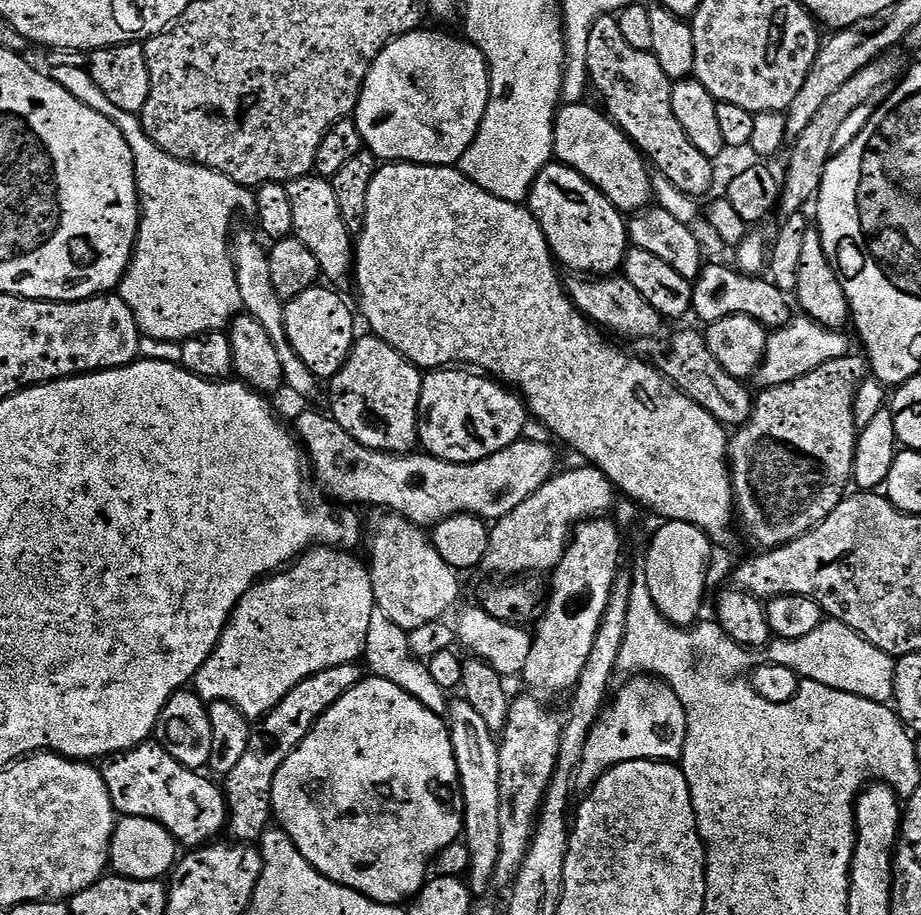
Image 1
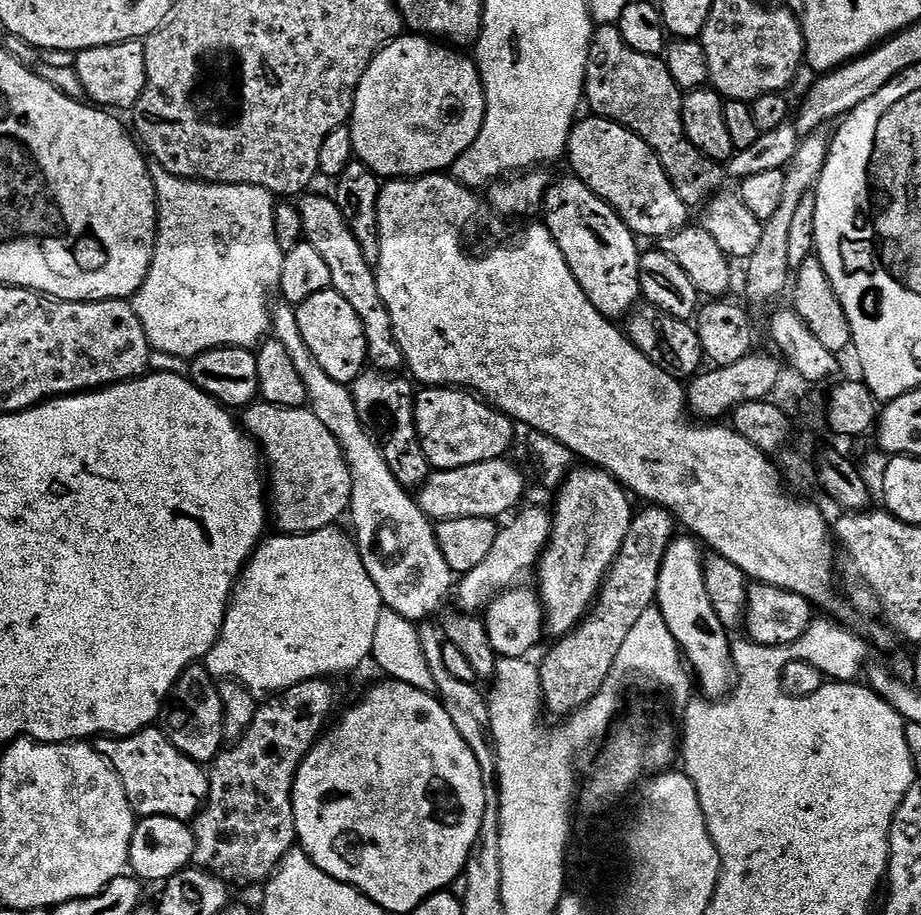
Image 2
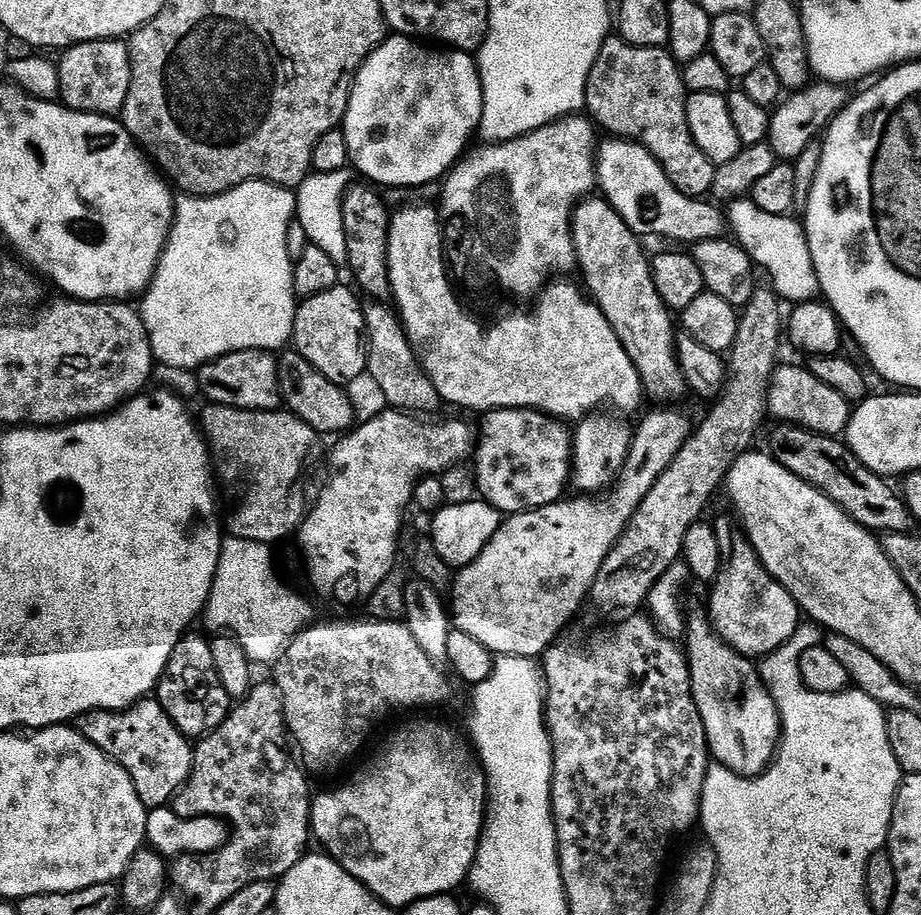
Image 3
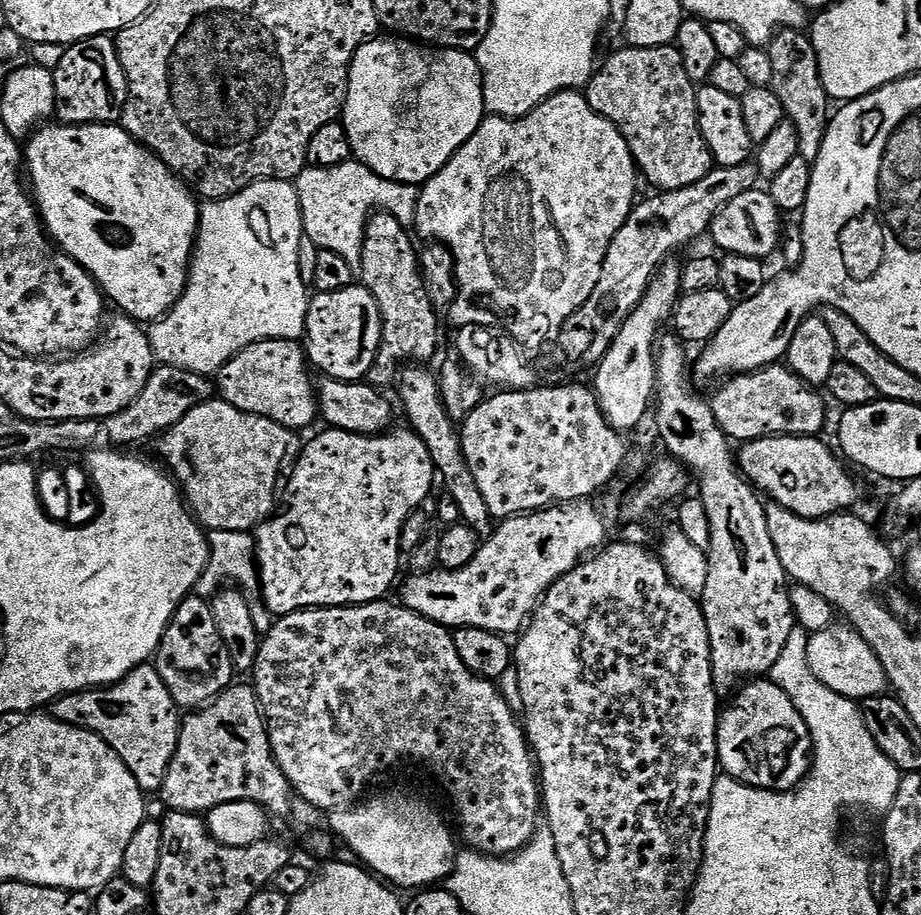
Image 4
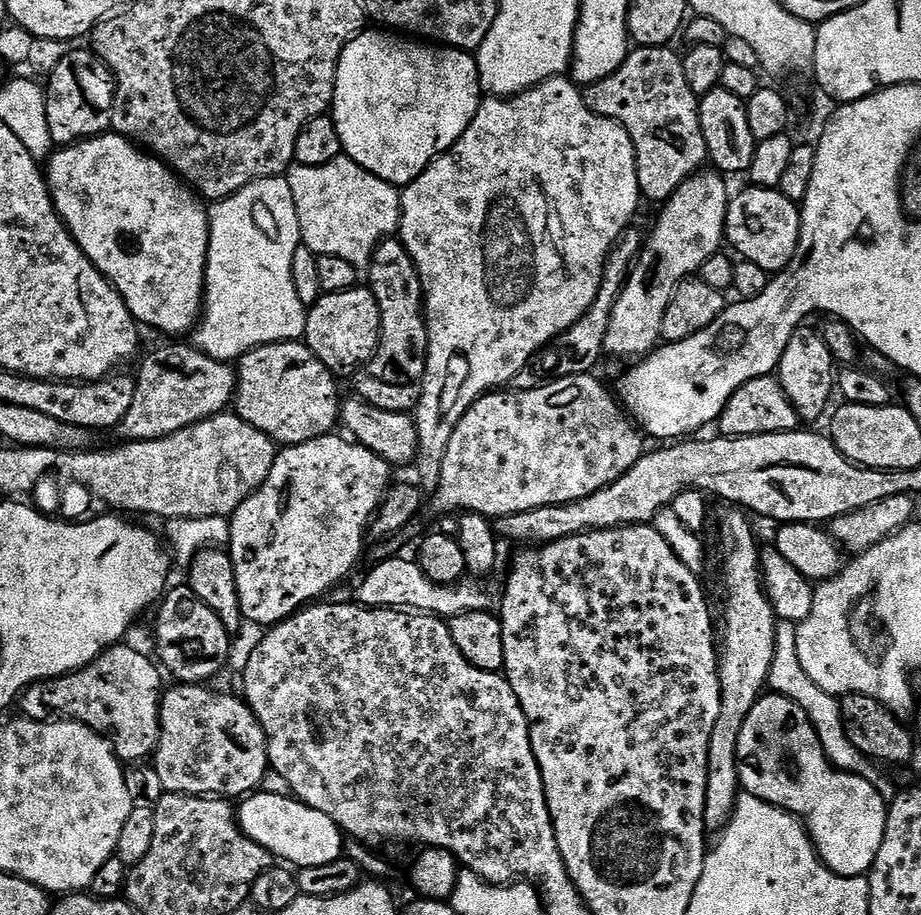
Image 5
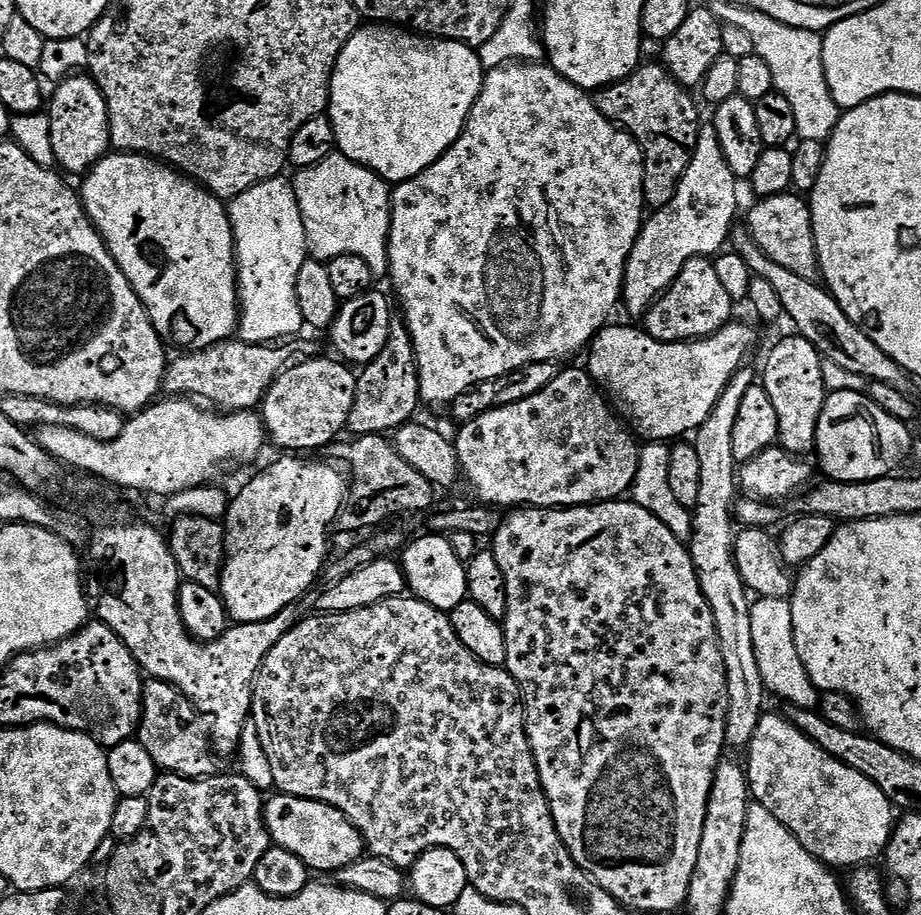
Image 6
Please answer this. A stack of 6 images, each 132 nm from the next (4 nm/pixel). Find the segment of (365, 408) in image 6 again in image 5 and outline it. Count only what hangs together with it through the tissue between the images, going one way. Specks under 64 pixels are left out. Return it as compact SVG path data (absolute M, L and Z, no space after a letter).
M399 238L381 240L376 245L366 275L380 311L380 345L372 359L355 373L355 395L370 402L370 406L378 406L378 410L411 413L420 402L428 361L424 287L414 266L414 258L410 258Z

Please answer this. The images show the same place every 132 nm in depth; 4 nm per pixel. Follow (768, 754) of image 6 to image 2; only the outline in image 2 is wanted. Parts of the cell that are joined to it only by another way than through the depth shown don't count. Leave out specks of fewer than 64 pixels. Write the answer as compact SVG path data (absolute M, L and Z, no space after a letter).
M676 538L666 550L654 604L662 610L662 618L666 618L666 626L670 626L674 642L678 642L684 653L699 691L701 688L704 691L701 693L709 700L723 700L736 682L736 663L732 661L734 640L728 637L731 636L729 628L722 626L714 610L714 602L710 602L710 594L706 594L704 556L700 552L701 545L695 539L692 540Z

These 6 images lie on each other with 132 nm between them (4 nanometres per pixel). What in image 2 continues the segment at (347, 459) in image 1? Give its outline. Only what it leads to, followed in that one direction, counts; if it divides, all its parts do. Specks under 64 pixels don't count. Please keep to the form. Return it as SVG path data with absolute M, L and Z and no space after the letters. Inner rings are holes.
M253 403L243 409L242 427L256 441L266 465L270 516L284 534L317 532L333 527L352 503L352 479L342 446L307 407L283 408ZM501 458L462 466L445 472L436 470L418 490L420 509L433 522L458 518L496 520L504 516L524 496L524 476L511 464L511 459Z

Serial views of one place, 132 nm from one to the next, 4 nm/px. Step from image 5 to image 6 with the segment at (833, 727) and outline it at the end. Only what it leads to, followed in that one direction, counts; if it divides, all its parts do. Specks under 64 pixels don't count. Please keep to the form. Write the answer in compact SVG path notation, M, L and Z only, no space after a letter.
M762 596L752 600L750 631L754 638L754 655L758 657L758 670L769 693L772 692L788 706L815 709L820 703L820 692L814 686L802 658L798 658L798 646L794 646L794 618L791 599Z

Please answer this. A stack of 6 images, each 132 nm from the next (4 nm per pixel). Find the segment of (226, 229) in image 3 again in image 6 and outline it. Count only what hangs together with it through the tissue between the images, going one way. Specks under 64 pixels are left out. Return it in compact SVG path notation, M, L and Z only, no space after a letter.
M284 178L267 180L261 184L256 184L250 190L238 194L227 205L228 217L232 223L232 236L236 239L236 287L238 289L238 336L248 344L270 344L273 342L284 342L287 336L296 336L300 328L305 327L302 318L302 310L298 310L298 294L296 293L296 283L298 282L298 270L302 270L305 260L309 259L308 239L306 238L306 226L302 222L302 210L298 210L298 198L292 188L291 183Z

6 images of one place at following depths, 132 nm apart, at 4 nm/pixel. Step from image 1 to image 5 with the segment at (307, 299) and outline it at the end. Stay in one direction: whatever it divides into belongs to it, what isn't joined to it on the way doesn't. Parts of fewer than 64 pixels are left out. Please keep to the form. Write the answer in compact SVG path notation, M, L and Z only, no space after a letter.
M357 286L345 292L321 295L317 304L307 309L303 343L333 374L355 373L364 367L380 345L380 311L374 294L367 287Z

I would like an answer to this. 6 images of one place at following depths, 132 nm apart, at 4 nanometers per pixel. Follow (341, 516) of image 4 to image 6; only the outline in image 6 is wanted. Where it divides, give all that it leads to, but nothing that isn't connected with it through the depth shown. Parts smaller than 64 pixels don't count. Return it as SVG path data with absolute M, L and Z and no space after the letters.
M284 454L281 456L284 456L284 457L282 457L281 460L274 461L273 464L269 466L269 468L262 469L261 472L258 473L257 476L254 477L253 480L250 481L249 484L246 485L245 488L242 489L241 492L237 494L237 496L233 495L231 497L230 503L228 505L228 515L225 516L222 521L224 525L224 569L222 570L222 578L220 579L220 586L219 586L218 591L219 591L220 597L224 599L224 605L226 606L226 610L228 611L229 617L231 617L231 619L235 621L235 623L237 624L249 624L250 622L262 622L263 620L269 620L270 618L274 618L286 606L290 606L291 604L297 603L297 601L301 599L299 596L302 595L303 592L306 591L307 588L310 587L311 584L314 583L315 580L319 578L320 571L322 571L324 568L324 563L326 563L325 568L326 568L326 565L329 563L328 531L330 531L331 528L334 528L334 525L337 523L337 521L339 521L340 510L341 508L344 507L347 501L347 498L348 498L349 491L350 491L349 481L346 479L345 473L343 471L341 471L342 473L340 473L338 469L331 468L331 466L328 464L319 464L319 462L316 460L304 460L308 458L301 458L299 455L296 455L296 454Z

